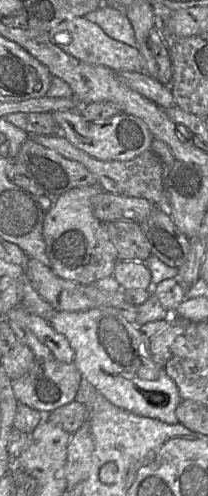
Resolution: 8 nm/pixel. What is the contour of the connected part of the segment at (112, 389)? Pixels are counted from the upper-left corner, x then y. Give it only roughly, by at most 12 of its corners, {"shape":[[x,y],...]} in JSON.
{"shape":[[115,307],[49,320],[115,406],[179,423],[175,382]]}

